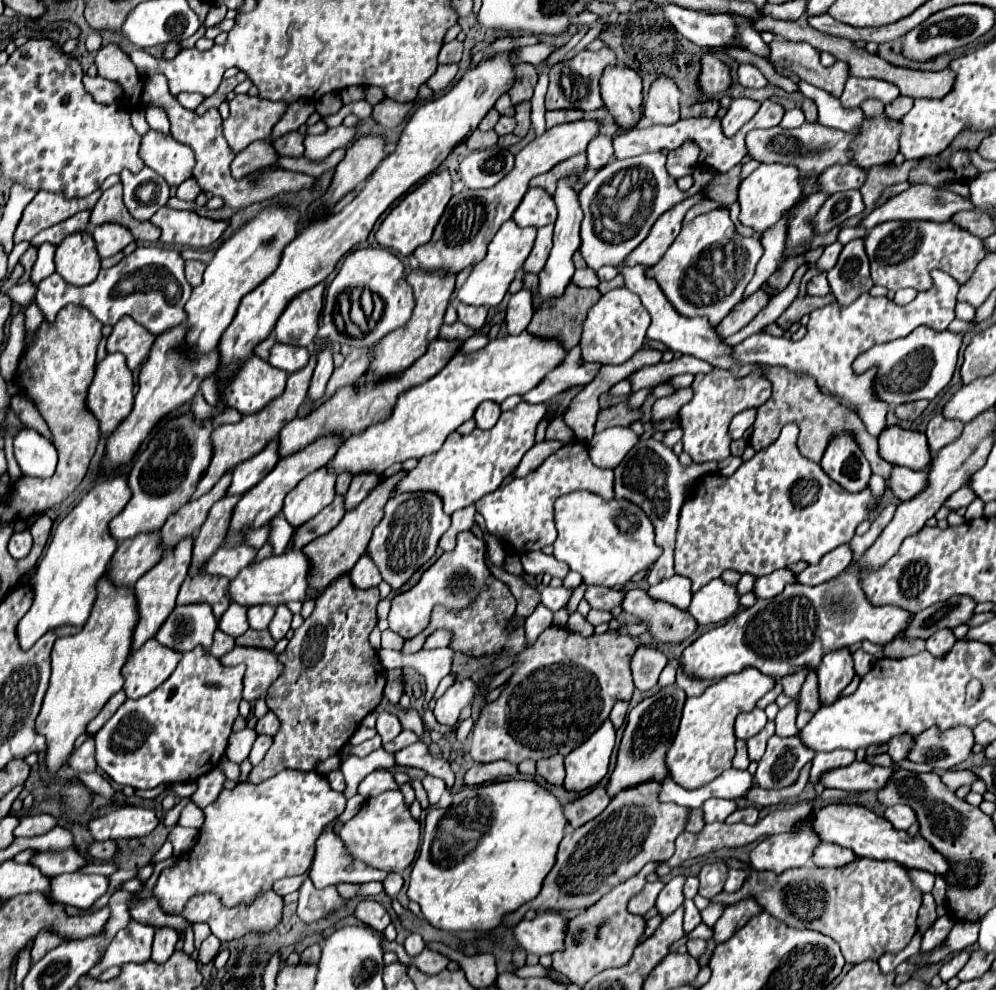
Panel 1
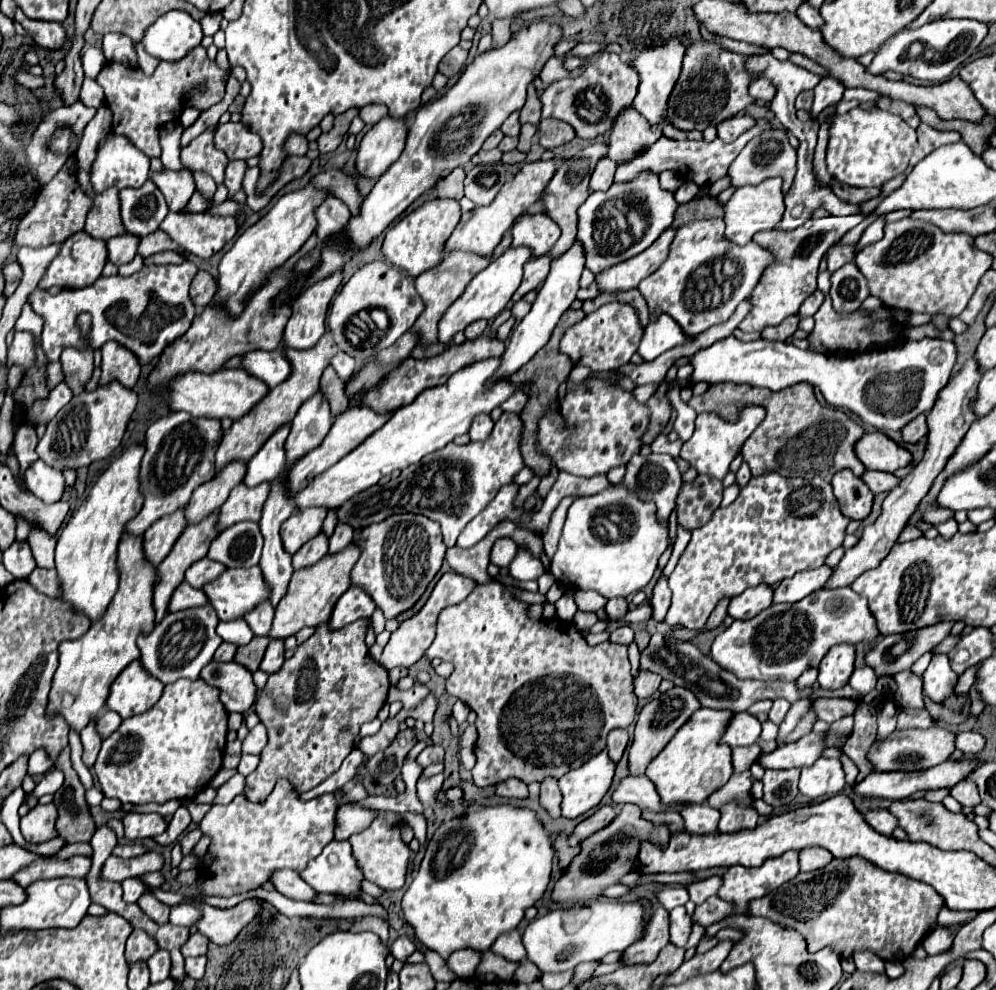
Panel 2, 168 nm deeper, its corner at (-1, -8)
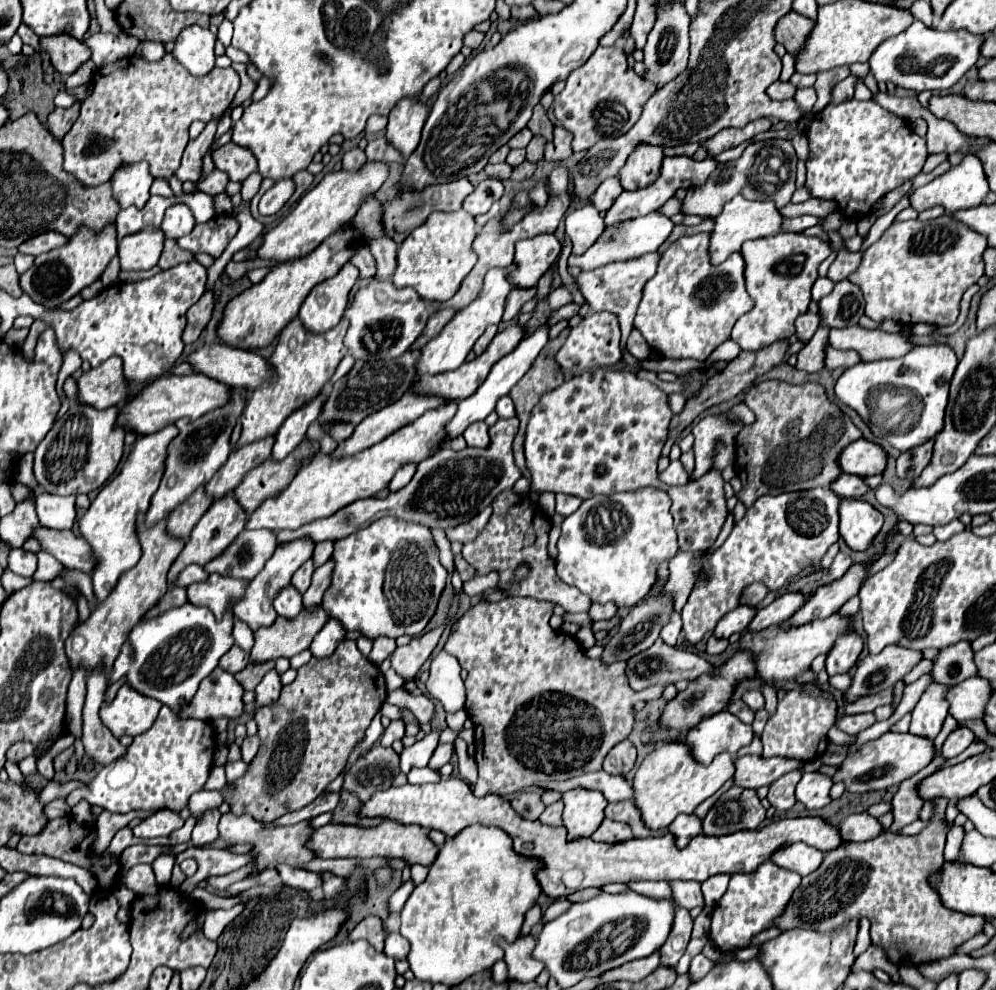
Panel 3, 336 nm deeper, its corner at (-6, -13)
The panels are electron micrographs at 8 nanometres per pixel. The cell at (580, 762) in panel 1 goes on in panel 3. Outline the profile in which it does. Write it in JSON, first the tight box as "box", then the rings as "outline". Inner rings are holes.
{"box":[564,787,606,841],"outline":[[[578,787],[564,793],[564,827],[568,829],[568,841],[590,837],[604,819],[606,803],[600,791]]]}

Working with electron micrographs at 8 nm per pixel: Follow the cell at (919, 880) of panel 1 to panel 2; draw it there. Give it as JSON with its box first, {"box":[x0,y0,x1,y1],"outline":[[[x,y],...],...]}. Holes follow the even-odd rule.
{"box":[937,906,977,927],"outline":[[[944,906],[937,916],[937,923],[943,927],[949,927],[955,924],[965,925],[973,920],[977,914],[977,911],[956,911]]]}

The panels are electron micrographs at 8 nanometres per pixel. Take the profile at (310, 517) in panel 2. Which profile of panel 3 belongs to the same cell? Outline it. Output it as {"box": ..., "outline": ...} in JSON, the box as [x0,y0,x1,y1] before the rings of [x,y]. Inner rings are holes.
{"box":[234,543,314,631],"outline":[[[290,543],[290,547],[278,547],[274,551],[274,555],[266,561],[264,569],[248,583],[246,587],[246,593],[238,599],[238,603],[234,605],[234,615],[236,619],[248,623],[248,627],[252,631],[260,629],[260,627],[268,627],[276,621],[276,611],[272,607],[272,601],[276,599],[276,595],[282,591],[282,587],[288,587],[290,585],[290,579],[294,575],[294,571],[306,563],[310,557],[312,557],[312,549],[314,549],[314,543]]]}

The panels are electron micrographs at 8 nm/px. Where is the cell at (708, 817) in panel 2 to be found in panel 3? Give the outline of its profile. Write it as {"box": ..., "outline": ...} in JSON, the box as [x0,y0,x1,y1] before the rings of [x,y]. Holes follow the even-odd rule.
{"box":[668,815,702,847],"outline":[[[678,815],[670,825],[668,833],[674,835],[676,847],[686,847],[692,837],[702,831],[702,821],[696,815]]]}

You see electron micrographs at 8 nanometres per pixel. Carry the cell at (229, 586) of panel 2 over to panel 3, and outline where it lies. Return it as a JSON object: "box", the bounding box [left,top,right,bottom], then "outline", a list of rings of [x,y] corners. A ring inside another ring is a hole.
{"box":[186,575,248,619],"outline":[[[210,575],[206,581],[192,583],[192,585],[186,587],[188,603],[204,605],[214,615],[218,615],[218,619],[222,619],[222,611],[226,611],[228,603],[234,605],[242,597],[242,591],[246,589],[246,583],[248,581],[244,581],[244,579]]]}

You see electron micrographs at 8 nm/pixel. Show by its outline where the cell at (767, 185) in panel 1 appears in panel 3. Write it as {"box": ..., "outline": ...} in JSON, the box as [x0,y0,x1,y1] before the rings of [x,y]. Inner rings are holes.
{"box":[708,197,782,265],"outline":[[[734,197],[732,201],[728,201],[724,205],[722,213],[714,219],[714,229],[710,233],[710,245],[708,245],[710,263],[720,265],[730,253],[740,251],[742,243],[748,241],[748,239],[776,235],[780,231],[780,223],[782,223],[782,217],[780,217],[778,209],[774,207],[774,203],[748,201],[748,199],[742,199],[742,197]]]}

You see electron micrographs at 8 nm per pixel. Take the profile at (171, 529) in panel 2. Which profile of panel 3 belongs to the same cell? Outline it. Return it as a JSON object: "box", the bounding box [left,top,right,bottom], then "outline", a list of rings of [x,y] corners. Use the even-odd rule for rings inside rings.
{"box":[168,485,212,537],"outline":[[[204,485],[198,487],[180,507],[174,509],[174,513],[168,519],[168,533],[176,537],[188,537],[194,525],[200,521],[200,517],[206,513],[206,509],[212,505],[212,497],[206,493]]]}

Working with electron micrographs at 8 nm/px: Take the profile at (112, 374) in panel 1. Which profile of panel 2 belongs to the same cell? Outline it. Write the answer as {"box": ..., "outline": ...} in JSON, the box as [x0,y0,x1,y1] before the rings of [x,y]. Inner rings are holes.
{"box":[37,382,137,470],"outline":[[[109,382],[107,386],[99,386],[89,394],[79,394],[47,424],[45,436],[37,444],[39,458],[57,470],[63,470],[65,466],[75,470],[95,460],[107,458],[121,444],[135,406],[137,394],[119,382]]]}

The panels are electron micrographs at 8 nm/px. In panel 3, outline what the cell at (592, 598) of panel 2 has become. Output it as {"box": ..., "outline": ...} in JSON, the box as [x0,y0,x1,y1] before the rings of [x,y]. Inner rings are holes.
{"box":[462,489,590,613],"outline":[[[514,489],[502,491],[492,501],[492,517],[490,523],[478,533],[474,541],[464,543],[462,557],[476,569],[476,575],[486,575],[490,571],[498,573],[498,589],[508,593],[510,597],[532,597],[540,601],[550,601],[554,605],[564,607],[568,613],[582,613],[590,607],[590,599],[574,587],[566,587],[554,571],[554,561],[548,555],[548,535],[550,535],[552,519],[542,511],[540,503],[534,501],[528,493],[516,493]],[[520,565],[528,565],[530,573],[522,581],[514,581],[514,571]]]}

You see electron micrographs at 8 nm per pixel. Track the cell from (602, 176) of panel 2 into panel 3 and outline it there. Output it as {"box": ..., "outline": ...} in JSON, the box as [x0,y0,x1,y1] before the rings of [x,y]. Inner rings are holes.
{"box":[592,177,622,213],"outline":[[[614,177],[614,179],[606,179],[606,181],[596,189],[596,193],[592,195],[592,203],[594,203],[594,207],[596,207],[600,213],[604,213],[604,211],[608,211],[608,209],[612,207],[614,199],[618,199],[620,193],[622,193],[622,185],[618,183],[618,179],[616,179],[616,177]]]}

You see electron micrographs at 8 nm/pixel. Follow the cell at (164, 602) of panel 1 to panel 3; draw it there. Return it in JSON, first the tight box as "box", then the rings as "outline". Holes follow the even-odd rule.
{"box":[168,491,248,587],"outline":[[[230,491],[228,495],[216,499],[216,501],[210,505],[210,509],[202,515],[202,519],[196,523],[196,527],[192,529],[192,535],[190,535],[186,547],[182,549],[182,553],[178,555],[178,559],[174,561],[174,565],[170,567],[168,585],[170,585],[170,587],[174,585],[176,575],[178,575],[184,567],[188,567],[188,565],[192,565],[192,563],[204,567],[208,561],[212,561],[214,557],[218,557],[218,555],[240,535],[240,531],[242,531],[244,525],[246,525],[246,519],[248,519],[248,515],[246,515],[246,511],[242,511],[242,507],[240,507],[240,503],[236,501],[236,497],[234,497],[232,491]]]}

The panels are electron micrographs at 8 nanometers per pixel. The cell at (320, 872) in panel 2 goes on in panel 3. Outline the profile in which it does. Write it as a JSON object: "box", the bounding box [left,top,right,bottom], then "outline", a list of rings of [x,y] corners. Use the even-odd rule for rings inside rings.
{"box":[276,863,322,891],"outline":[[[280,863],[276,867],[280,879],[284,885],[290,885],[290,887],[298,887],[298,889],[306,889],[306,891],[312,891],[316,887],[322,885],[322,879],[320,879],[320,873],[310,873],[310,871],[304,871],[304,869],[298,869],[298,867],[290,867],[286,863]]]}

